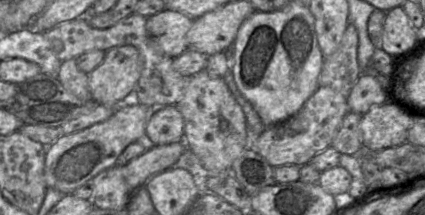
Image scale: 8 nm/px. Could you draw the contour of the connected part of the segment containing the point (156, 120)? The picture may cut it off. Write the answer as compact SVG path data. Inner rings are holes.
M176 106L156 108L145 128L148 146L167 145L184 140L184 119Z

